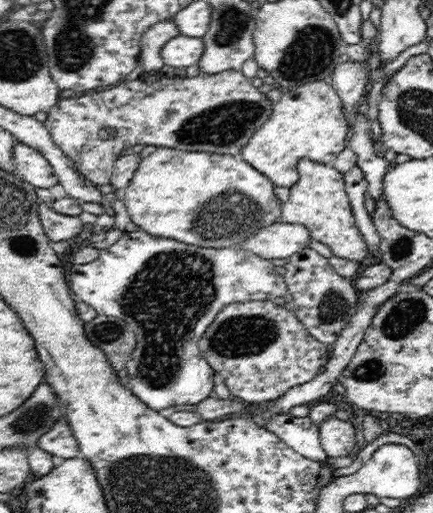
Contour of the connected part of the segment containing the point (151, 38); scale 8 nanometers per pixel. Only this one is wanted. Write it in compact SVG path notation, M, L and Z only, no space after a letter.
M172 17L158 21L152 27L149 27L140 41L141 53L138 61L146 70L146 73L159 71L163 67L160 49L166 41L180 34L176 22Z

